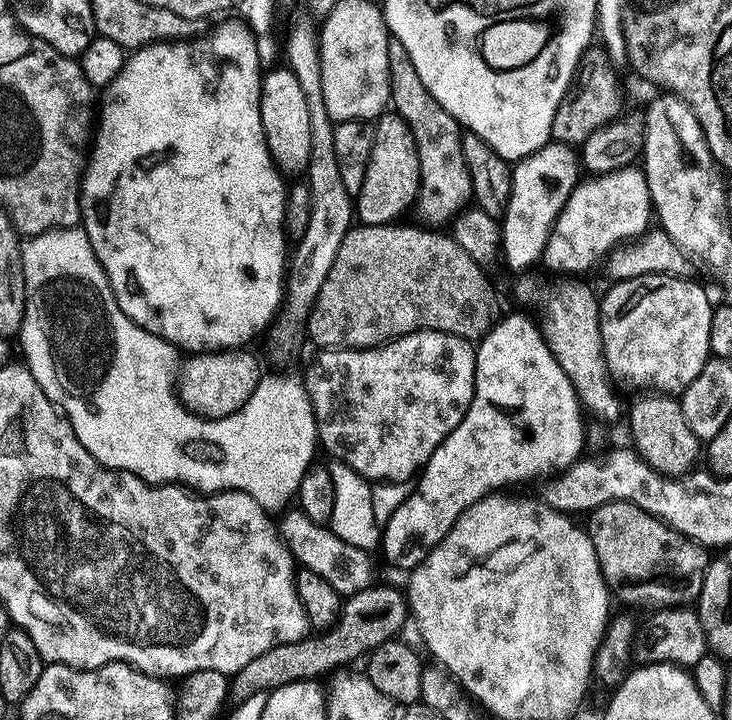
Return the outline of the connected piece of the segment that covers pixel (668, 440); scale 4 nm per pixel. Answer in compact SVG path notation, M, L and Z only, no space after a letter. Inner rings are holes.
M644 394L632 408L631 447L637 456L663 476L683 478L697 467L696 455L701 455L702 444L686 426L686 418L680 409L679 399L672 394Z

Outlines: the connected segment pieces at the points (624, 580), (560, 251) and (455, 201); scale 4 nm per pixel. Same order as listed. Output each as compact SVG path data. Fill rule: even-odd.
M611 500L608 504L598 506L590 513L590 520L592 525L587 525L586 531L592 537L604 583L614 593L615 599L617 596L622 603L632 608L647 610L671 610L695 605L710 563L709 549L625 500Z
M629 166L613 172L589 175L577 184L566 206L558 214L552 232L548 236L548 244L544 247L543 261L547 261L554 268L561 268L564 271L561 273L580 274L576 272L586 271L600 254L605 255L623 241L643 236L650 228L648 219L653 219L653 216L652 195L644 177L643 167Z
M396 39L388 42L388 65L390 66L391 107L408 123L414 134L416 149L420 155L420 189L416 195L414 212L420 215L424 226L451 225L473 203L472 174L464 153L464 136L460 124L422 86L406 46Z

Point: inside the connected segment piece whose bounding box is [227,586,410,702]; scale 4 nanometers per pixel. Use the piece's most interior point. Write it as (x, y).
(371, 617)

